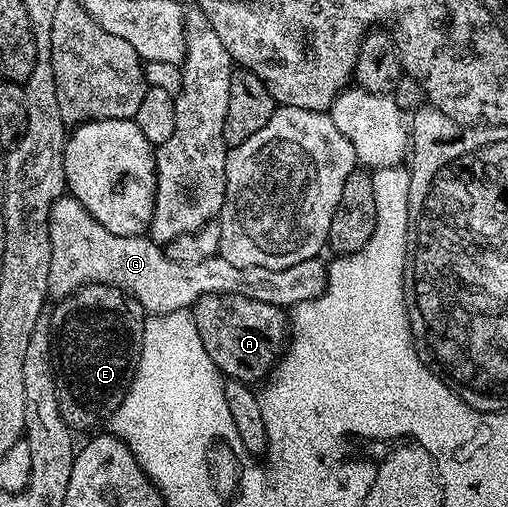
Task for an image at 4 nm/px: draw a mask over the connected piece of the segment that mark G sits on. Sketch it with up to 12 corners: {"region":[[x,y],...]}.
{"region":[[76,198],[53,203],[51,286],[119,282],[155,315],[203,294],[290,308],[321,296],[319,258],[280,270],[171,262]]}

